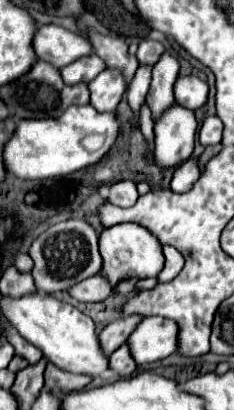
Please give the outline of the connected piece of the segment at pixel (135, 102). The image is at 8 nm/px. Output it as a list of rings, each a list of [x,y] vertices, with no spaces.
[[[140,66],[136,70],[136,76],[134,76],[130,88],[128,88],[126,100],[128,100],[128,104],[130,104],[132,112],[134,112],[136,122],[140,120],[140,108],[144,104],[144,98],[148,94],[148,88],[150,88],[150,70],[152,70],[150,66]]]

